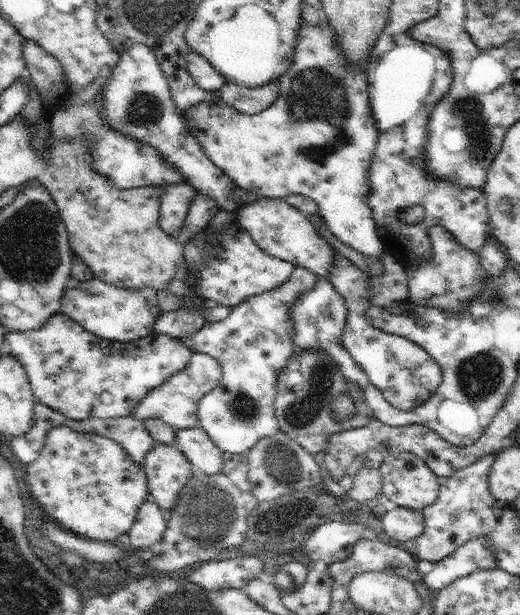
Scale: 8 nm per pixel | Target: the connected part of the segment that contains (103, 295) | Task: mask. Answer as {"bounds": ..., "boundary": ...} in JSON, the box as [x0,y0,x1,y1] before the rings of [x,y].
{"bounds":[59,278,160,343],"boundary":[[[71,278],[66,284],[66,294],[62,296],[59,314],[72,318],[87,332],[99,338],[128,343],[153,335],[154,322],[158,320],[160,312],[158,294],[152,288],[122,289],[98,279],[78,282]]]}

